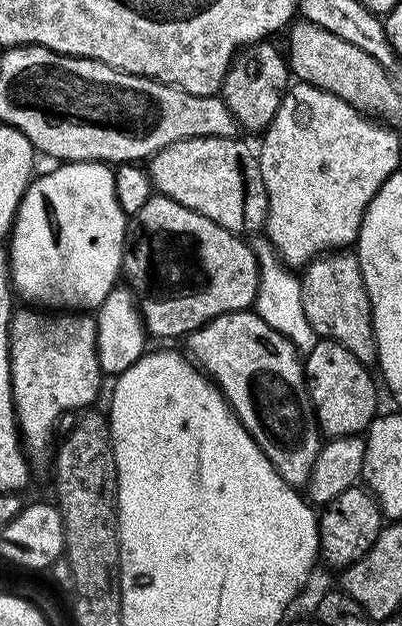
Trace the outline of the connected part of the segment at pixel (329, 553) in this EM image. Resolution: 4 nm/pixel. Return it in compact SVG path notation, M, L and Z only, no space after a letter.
M356 484L348 487L348 491L340 491L336 499L324 506L318 518L318 547L321 560L326 560L332 568L339 571L349 569L352 563L356 563L370 550L372 543L376 543L383 524L382 509L369 489Z

